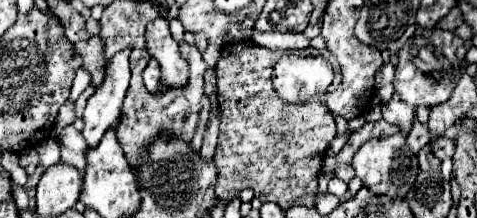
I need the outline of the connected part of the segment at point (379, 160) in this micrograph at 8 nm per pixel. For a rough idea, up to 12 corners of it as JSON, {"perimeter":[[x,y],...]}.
{"perimeter":[[406,134],[372,138],[352,166],[376,194],[404,198],[418,176]]}

